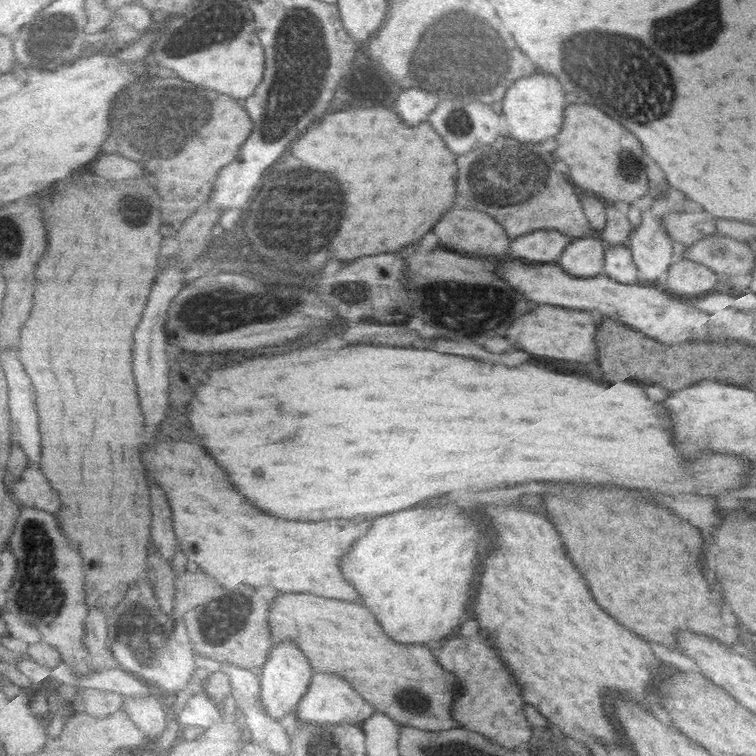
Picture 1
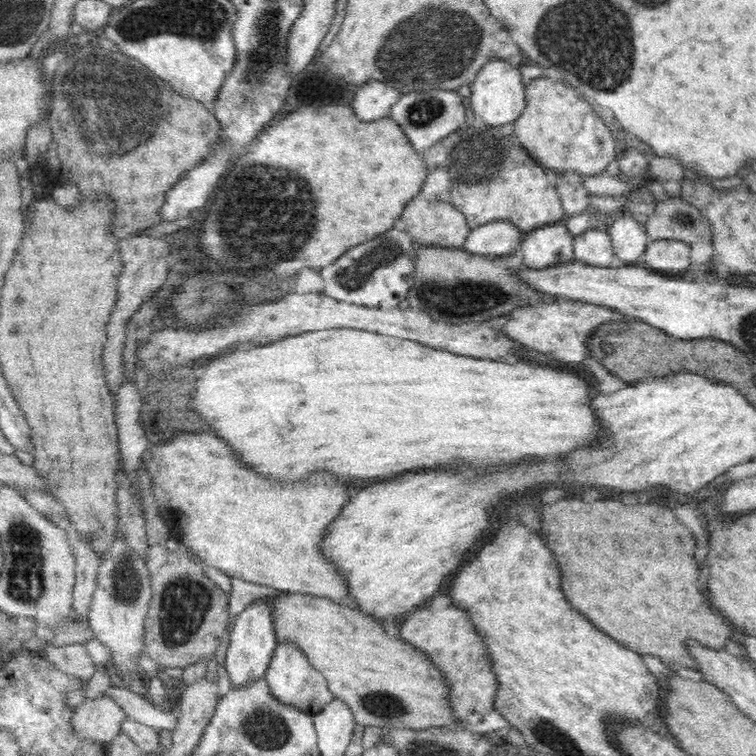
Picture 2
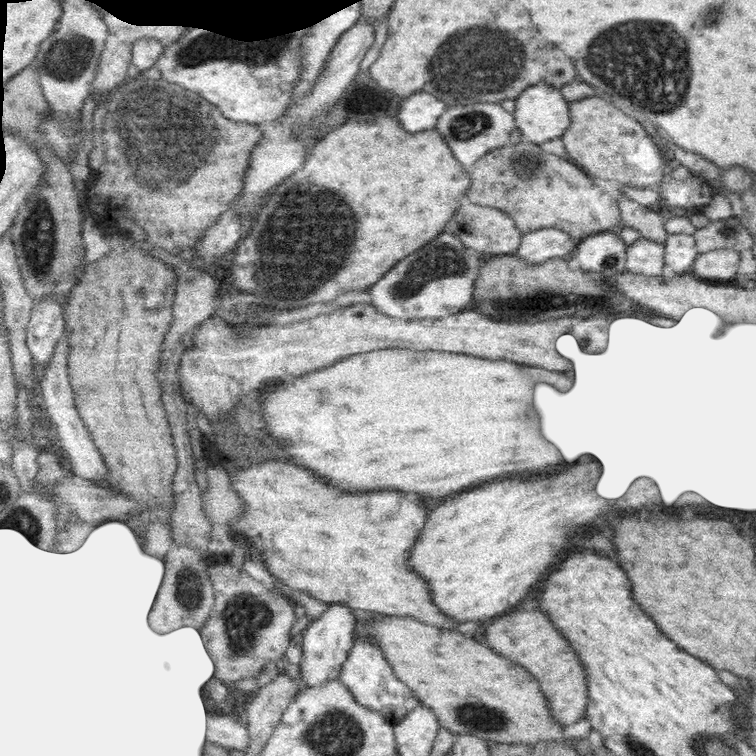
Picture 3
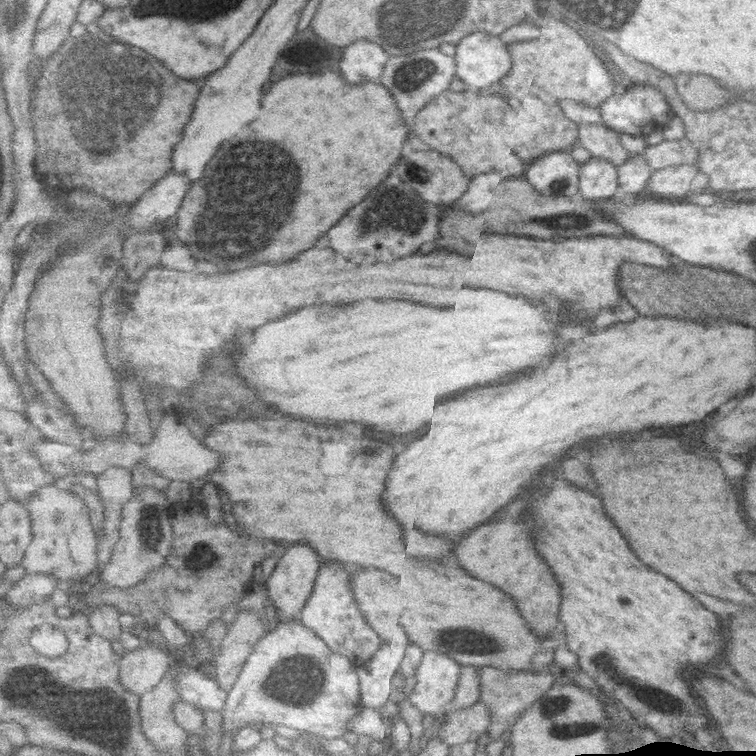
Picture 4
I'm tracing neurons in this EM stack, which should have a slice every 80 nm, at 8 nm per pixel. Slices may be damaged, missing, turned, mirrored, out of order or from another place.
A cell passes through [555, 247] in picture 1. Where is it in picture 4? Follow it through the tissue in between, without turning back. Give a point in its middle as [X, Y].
[485, 190]

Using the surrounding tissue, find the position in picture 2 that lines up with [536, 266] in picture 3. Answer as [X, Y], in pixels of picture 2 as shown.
[477, 263]

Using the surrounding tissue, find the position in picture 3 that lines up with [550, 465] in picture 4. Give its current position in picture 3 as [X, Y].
[587, 546]

